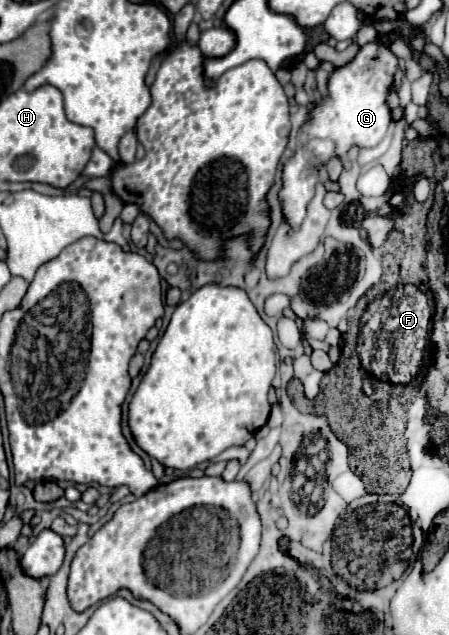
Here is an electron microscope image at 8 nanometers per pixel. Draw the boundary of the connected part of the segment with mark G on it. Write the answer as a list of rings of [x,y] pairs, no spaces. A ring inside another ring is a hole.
[[[380,36],[378,42],[366,44],[360,48],[356,58],[348,62],[344,68],[338,68],[336,74],[330,76],[328,90],[330,96],[318,102],[310,114],[310,122],[298,134],[298,150],[284,166],[284,186],[280,192],[280,200],[284,204],[284,216],[288,222],[298,228],[306,216],[306,206],[314,196],[314,184],[318,180],[318,166],[326,164],[330,156],[346,156],[348,148],[360,146],[370,148],[376,146],[392,118],[390,108],[386,106],[388,90],[394,82],[394,72],[398,68],[398,58],[386,46],[386,40]]]

